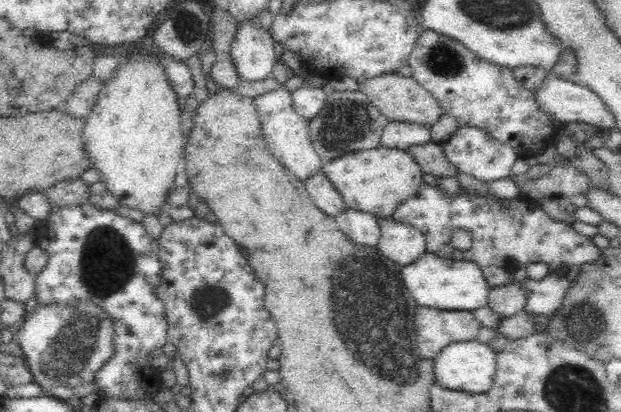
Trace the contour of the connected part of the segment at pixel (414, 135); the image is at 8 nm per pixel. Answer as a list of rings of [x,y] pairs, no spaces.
[[[389,121],[381,135],[381,147],[406,150],[413,144],[431,142],[429,126],[415,122]]]

